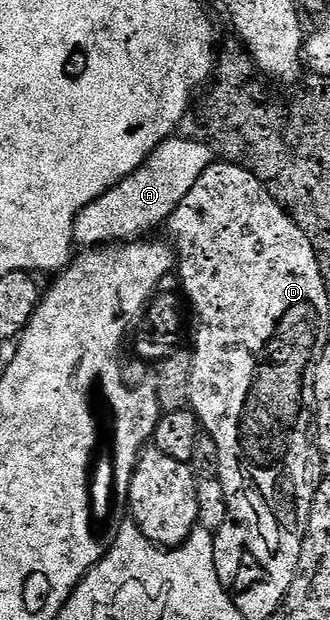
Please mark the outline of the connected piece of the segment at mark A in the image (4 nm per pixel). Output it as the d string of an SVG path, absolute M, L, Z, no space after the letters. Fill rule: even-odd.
M182 135L169 137L131 175L107 190L99 199L88 204L75 217L74 242L84 248L124 243L168 222L170 215L181 205L188 191L195 187L199 176L216 162L208 142L185 139Z

